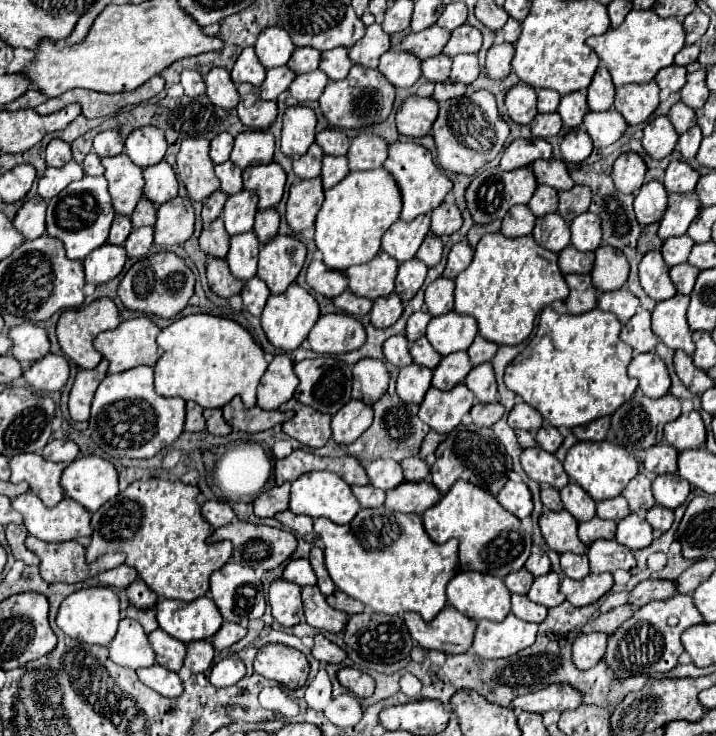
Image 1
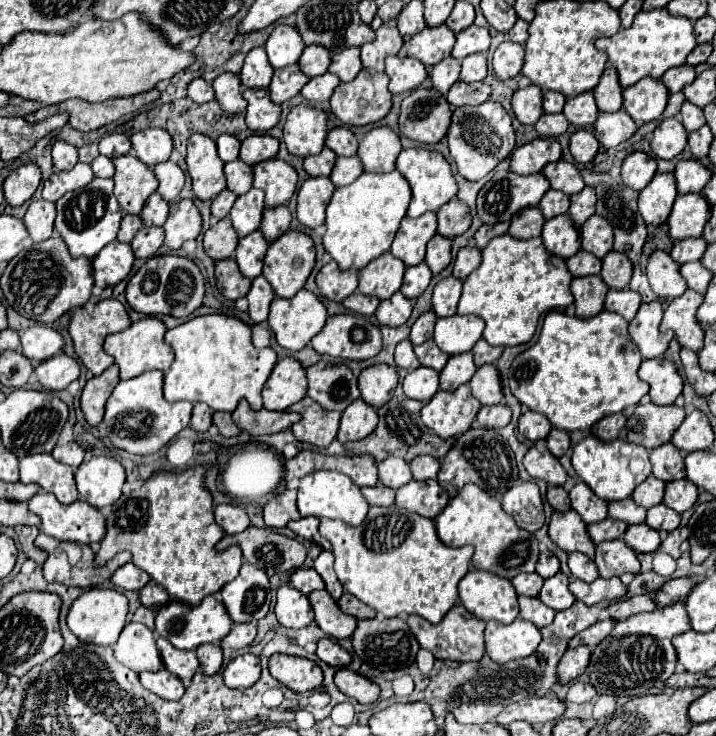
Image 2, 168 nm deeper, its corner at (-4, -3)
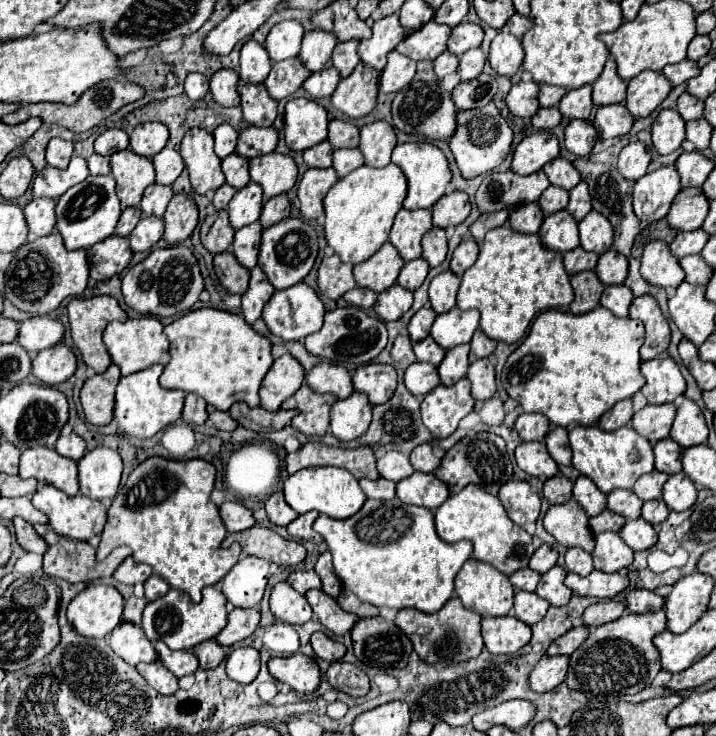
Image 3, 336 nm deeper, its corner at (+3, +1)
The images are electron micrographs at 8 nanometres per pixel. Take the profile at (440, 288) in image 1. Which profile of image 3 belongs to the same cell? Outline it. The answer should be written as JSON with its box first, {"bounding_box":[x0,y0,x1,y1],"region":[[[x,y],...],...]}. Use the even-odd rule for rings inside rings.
{"bounding_box":[429,272,459,314],"region":[[[453,272],[437,274],[429,284],[429,302],[437,314],[449,312],[455,306],[455,294],[459,288],[459,276]]]}

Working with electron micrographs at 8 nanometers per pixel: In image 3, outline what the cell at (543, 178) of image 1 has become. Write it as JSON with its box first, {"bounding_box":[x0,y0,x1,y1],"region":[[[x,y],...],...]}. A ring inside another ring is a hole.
{"bounding_box":[543,158,581,190],"region":[[[555,158],[555,160],[547,162],[547,164],[543,166],[543,172],[547,174],[547,178],[549,178],[549,182],[551,182],[553,186],[559,186],[559,188],[565,188],[565,190],[575,188],[575,186],[581,182],[579,172],[577,172],[577,170],[573,168],[573,164],[571,164],[569,160],[565,160],[565,158]]]}

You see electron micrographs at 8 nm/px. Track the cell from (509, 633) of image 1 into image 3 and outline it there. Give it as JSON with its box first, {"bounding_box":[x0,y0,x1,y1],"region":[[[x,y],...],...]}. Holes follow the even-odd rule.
{"bounding_box":[481,616,531,654],"region":[[[513,616],[483,618],[481,634],[491,654],[513,654],[531,640],[531,628]]]}

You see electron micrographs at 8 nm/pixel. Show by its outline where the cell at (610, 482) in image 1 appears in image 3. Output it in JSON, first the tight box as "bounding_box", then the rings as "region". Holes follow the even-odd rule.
{"bounding_box":[569,426,653,494],"region":[[[575,426],[569,432],[569,444],[573,452],[573,466],[581,474],[589,476],[603,494],[609,494],[615,488],[633,488],[641,474],[653,470],[651,442],[643,440],[629,426],[623,426],[613,432],[605,432],[599,426]]]}

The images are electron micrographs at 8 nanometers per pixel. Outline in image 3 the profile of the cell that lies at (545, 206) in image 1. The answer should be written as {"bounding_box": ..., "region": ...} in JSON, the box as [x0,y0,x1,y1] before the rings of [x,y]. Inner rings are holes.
{"bounding_box":[537,186,569,216],"region":[[[549,186],[549,188],[543,192],[543,196],[539,198],[537,204],[541,206],[543,214],[549,216],[551,212],[563,210],[563,208],[567,206],[567,202],[569,202],[569,192],[567,192],[567,190],[563,190],[563,188],[559,188],[559,186]]]}

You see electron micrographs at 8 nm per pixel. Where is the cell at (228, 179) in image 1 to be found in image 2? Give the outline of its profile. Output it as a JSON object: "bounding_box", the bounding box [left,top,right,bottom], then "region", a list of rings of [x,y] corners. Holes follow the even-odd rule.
{"bounding_box":[224,160,252,194],"region":[[[234,160],[224,164],[224,174],[228,180],[228,190],[234,194],[244,194],[246,190],[252,188],[252,166],[248,166],[242,160]]]}

